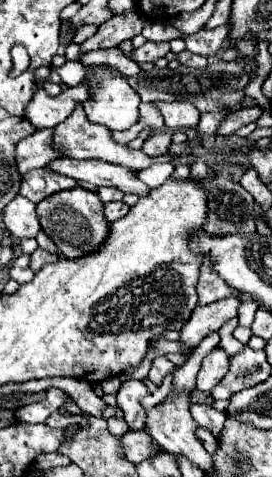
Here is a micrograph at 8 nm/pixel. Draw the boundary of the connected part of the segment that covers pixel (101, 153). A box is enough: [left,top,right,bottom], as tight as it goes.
[52,104,156,172]

